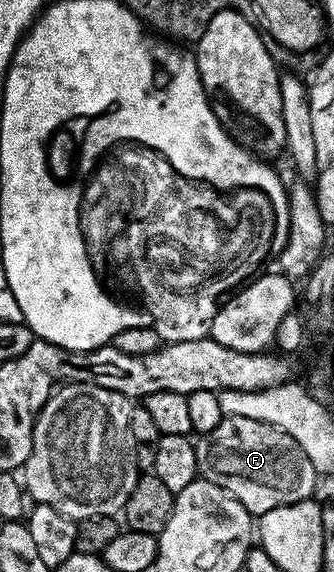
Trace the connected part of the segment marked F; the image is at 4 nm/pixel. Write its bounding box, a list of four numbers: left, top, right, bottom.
[195,416,318,518]

